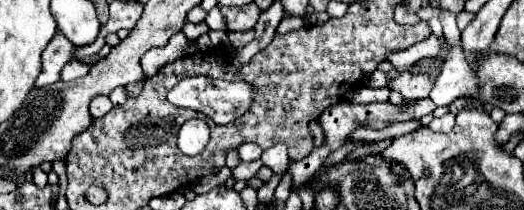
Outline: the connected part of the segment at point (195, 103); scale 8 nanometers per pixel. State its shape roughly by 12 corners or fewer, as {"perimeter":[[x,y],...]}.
{"perimeter":[[203,75],[179,81],[167,99],[219,125],[247,113],[247,81]]}

